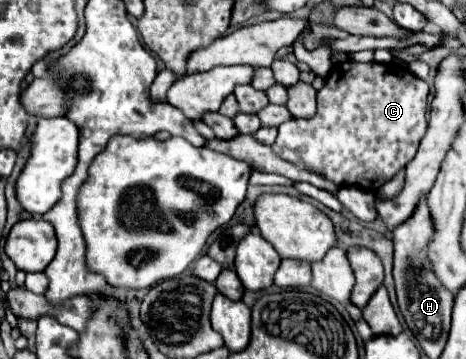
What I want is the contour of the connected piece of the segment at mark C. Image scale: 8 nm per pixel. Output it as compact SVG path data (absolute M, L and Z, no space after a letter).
M351 58L335 62L325 78L325 86L317 92L319 112L307 120L291 118L283 122L271 148L281 158L337 186L357 186L375 194L413 160L427 130L427 96L427 82L397 62L361 64Z

